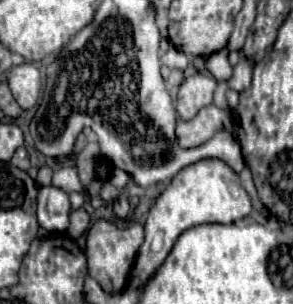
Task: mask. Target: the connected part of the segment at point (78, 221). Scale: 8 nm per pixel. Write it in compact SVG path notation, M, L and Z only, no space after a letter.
M77 208L77 210L71 212L71 224L69 224L67 234L71 238L79 238L89 228L89 224L91 224L91 218L89 218L87 210L85 208Z

